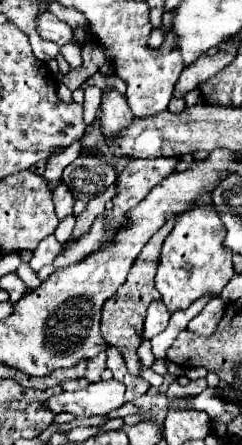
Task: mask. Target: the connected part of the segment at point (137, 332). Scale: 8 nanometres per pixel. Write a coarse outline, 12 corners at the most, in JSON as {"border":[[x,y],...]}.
{"border":[[177,214],[135,260],[103,304],[101,336],[141,376],[137,348],[147,306],[161,300],[155,270]]}

